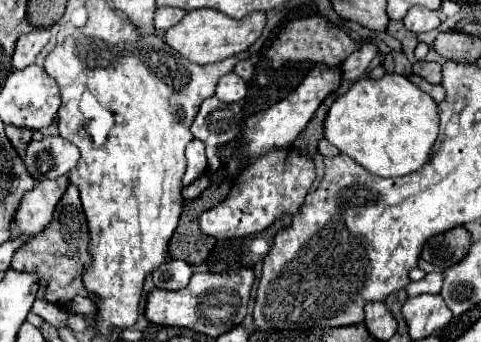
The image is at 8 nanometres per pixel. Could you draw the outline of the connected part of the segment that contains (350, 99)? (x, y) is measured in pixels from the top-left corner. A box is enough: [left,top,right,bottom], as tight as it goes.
[324,73,438,177]

